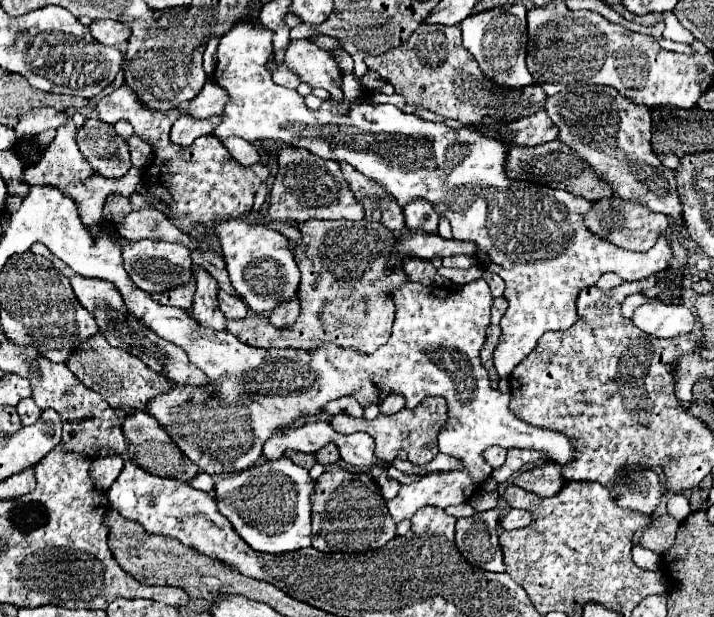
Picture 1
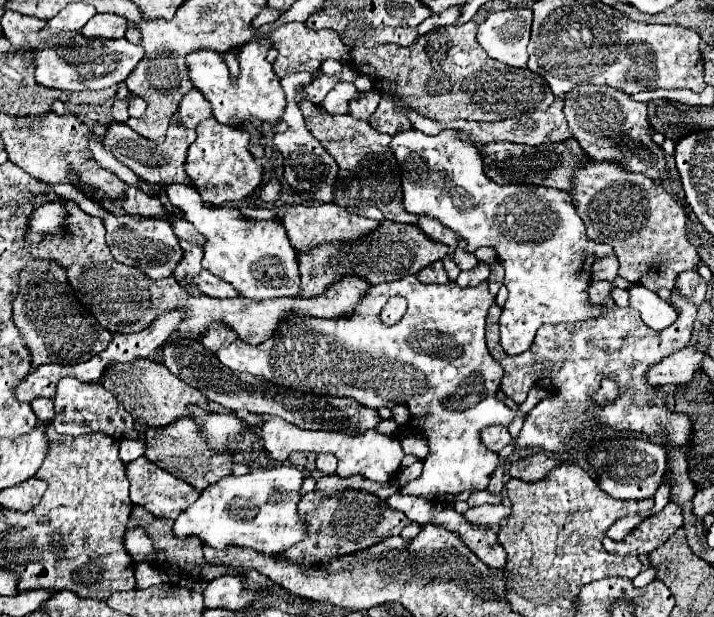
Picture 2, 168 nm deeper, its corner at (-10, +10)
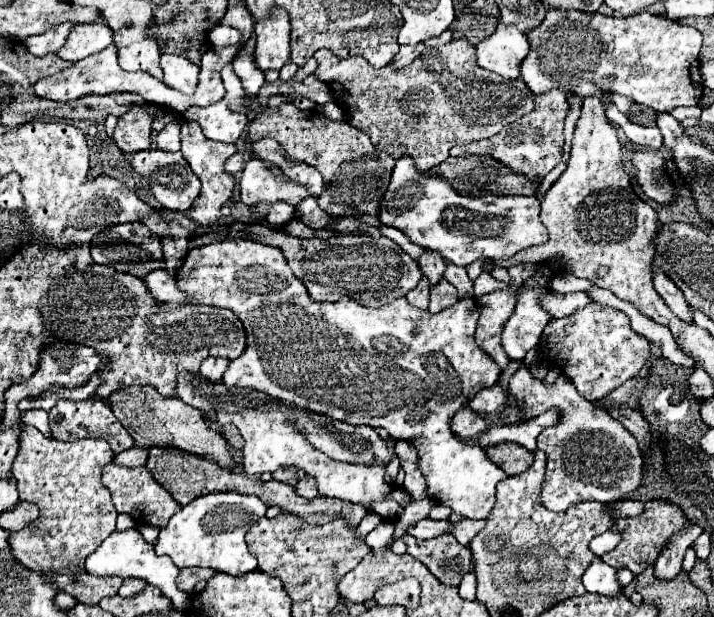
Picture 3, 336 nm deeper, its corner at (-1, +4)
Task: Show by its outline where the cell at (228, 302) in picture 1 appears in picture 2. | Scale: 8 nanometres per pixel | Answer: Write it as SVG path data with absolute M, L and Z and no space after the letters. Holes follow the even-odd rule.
M202 270L194 280L190 280L194 284L198 284L198 288L206 294L206 296L214 296L214 298L238 298L240 294L230 286L230 282L220 280L218 276L210 274L208 270Z

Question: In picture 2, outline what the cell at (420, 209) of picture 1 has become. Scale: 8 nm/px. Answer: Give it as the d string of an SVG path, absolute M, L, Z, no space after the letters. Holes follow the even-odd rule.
M424 214L424 216L420 216L418 226L420 226L420 228L426 232L426 236L430 236L432 240L438 240L438 242L442 242L442 244L448 244L448 246L450 246L450 254L456 250L458 242L456 242L454 232L452 232L450 228L446 228L442 222L438 222L436 218Z

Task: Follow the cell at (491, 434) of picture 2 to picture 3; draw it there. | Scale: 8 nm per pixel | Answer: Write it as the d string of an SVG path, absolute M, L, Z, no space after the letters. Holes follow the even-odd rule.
M459 408L451 420L451 432L461 440L475 440L487 430L487 422L483 416L475 414L469 408Z

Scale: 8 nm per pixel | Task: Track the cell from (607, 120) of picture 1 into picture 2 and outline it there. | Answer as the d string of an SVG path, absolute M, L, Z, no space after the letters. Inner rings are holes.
M584 84L570 90L564 96L564 116L572 136L582 150L596 162L610 162L626 168L628 172L640 172L646 178L660 184L668 176L668 164L662 146L652 142L648 104L632 100L626 92L610 86Z

